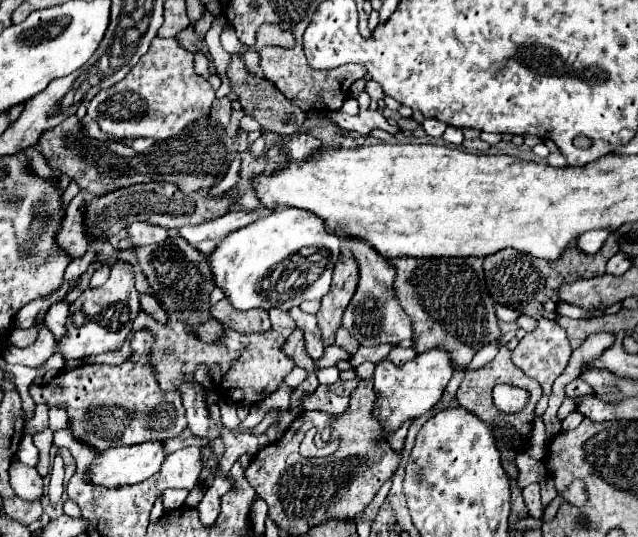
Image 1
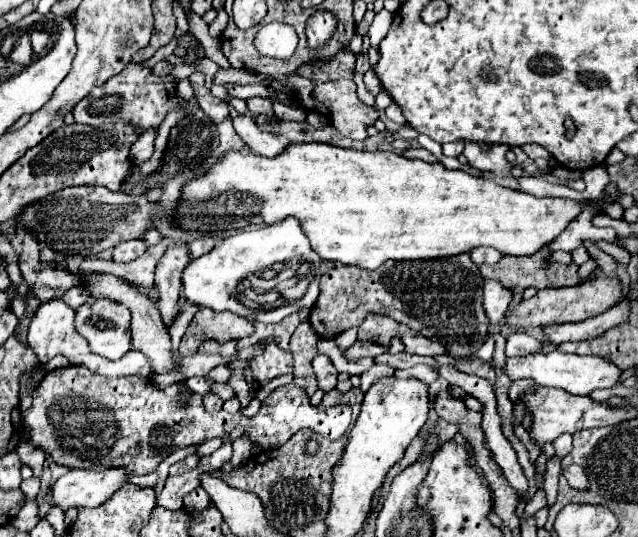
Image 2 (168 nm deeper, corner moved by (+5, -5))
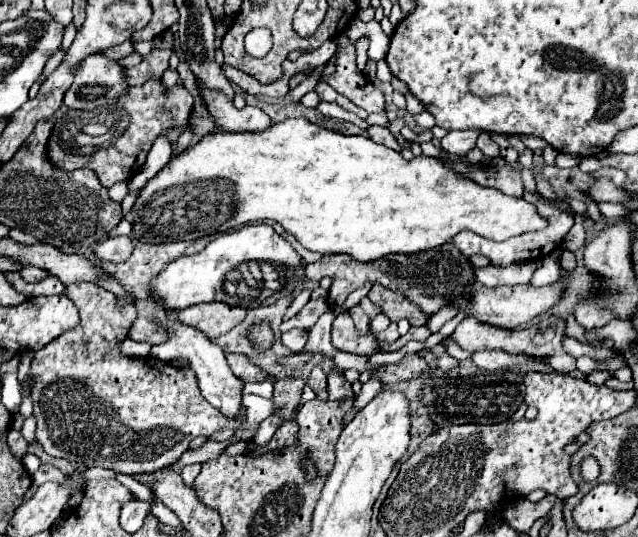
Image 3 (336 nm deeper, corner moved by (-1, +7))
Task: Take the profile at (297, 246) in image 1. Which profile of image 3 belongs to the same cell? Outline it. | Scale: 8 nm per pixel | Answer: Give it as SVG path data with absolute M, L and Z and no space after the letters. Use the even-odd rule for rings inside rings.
M249 224L209 242L199 254L181 256L175 262L167 264L163 272L153 276L153 280L149 282L149 294L165 310L183 310L201 302L225 302L229 306L257 308L271 304L285 294L291 294L293 290L297 290L297 286L301 286L303 278L303 262L297 252L279 234L275 234L271 226ZM263 262L271 264L277 270L275 284L267 284L261 274L255 276L251 272L251 268L259 268Z

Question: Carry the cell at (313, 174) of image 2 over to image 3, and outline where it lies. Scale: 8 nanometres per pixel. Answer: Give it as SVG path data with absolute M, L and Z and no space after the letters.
M291 118L275 122L263 132L209 134L181 154L173 154L137 194L133 204L133 240L167 244L167 226L173 242L197 240L261 220L281 224L287 234L295 236L311 252L349 254L359 262L379 260L387 254L429 250L451 240L461 230L503 242L545 226L533 204L509 198L493 188L481 188L471 180L461 180L461 176L453 176L449 168L433 158L421 154L405 160L399 152L371 138L345 136L311 124L307 118Z

